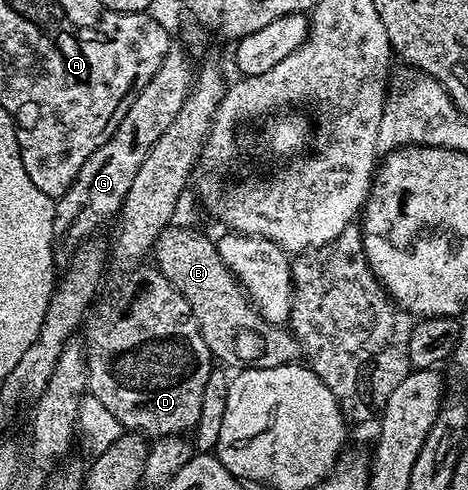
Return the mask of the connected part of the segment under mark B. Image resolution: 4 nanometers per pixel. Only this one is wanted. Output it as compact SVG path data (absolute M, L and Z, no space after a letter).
M170 226L159 234L151 249L157 271L187 298L191 314L207 342L214 361L234 364L240 370L250 366L283 366L302 355L301 343L288 327L269 324L258 313L236 274L219 258L216 243L189 228Z

